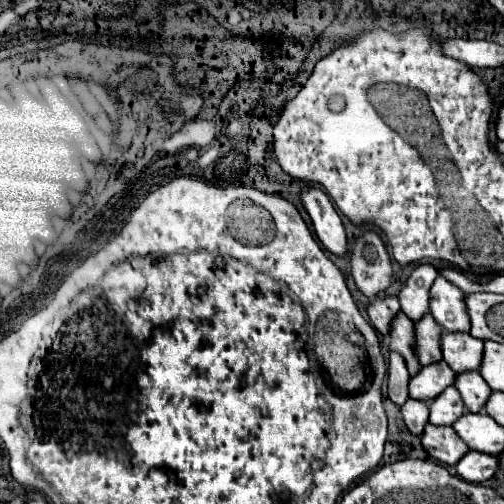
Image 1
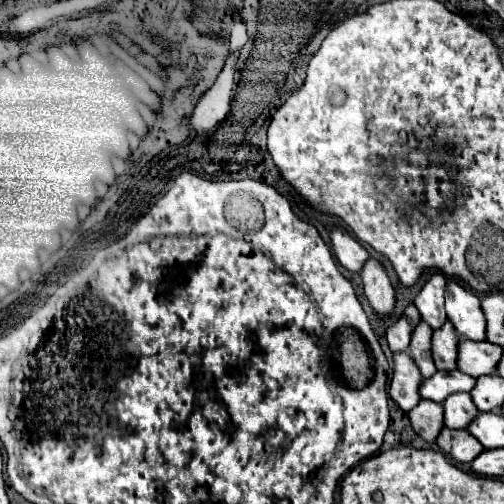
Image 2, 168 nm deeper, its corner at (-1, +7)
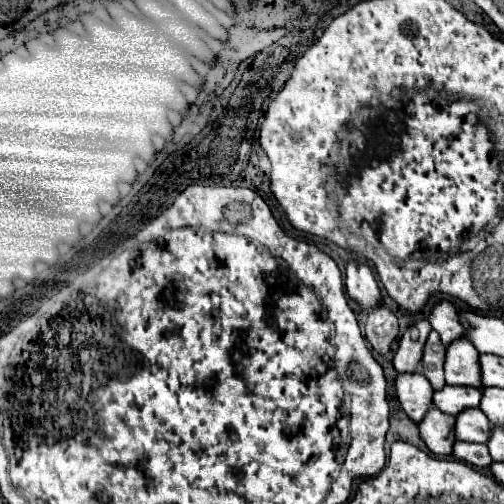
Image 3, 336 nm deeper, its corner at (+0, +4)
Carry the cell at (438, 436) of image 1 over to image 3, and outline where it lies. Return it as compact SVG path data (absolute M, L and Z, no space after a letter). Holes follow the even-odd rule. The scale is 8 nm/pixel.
M455 442L455 450L453 450L453 456L457 460L463 460L471 466L477 466L477 468L489 468L491 466L491 456L487 452L487 446L485 444L471 444L471 442Z

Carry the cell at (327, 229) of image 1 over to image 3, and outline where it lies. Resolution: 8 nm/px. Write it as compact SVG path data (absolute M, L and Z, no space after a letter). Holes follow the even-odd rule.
M357 262L347 264L345 288L347 288L349 298L355 300L367 312L383 304L377 280L367 264L357 264Z

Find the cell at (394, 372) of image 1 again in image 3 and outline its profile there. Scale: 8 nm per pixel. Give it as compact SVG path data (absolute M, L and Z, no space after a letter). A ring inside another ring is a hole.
M419 372L399 374L395 388L397 388L397 398L399 398L403 410L407 412L407 416L413 422L419 424L425 418L427 410L433 406L431 396L435 390L433 390L431 382Z

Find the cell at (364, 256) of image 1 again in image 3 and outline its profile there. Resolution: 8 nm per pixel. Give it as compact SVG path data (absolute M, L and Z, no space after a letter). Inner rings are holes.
M379 306L369 314L365 324L365 338L369 340L369 344L377 354L387 354L397 334L399 334L399 324L389 308Z

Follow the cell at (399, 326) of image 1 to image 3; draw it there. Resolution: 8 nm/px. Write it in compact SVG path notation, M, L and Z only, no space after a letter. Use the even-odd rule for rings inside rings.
M431 330L427 344L425 344L425 354L423 354L421 366L423 366L423 374L433 384L435 390L445 386L445 380L443 380L443 352L445 350L447 348L441 344L439 334L435 330Z

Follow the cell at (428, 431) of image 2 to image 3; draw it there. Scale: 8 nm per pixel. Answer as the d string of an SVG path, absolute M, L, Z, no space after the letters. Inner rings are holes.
M431 408L423 422L419 424L421 438L427 448L437 456L451 456L455 438L451 438L455 428L455 416L447 416L437 408Z

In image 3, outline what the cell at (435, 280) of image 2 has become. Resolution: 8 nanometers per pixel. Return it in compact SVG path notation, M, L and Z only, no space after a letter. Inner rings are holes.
M443 300L443 302L439 302L439 304L433 306L431 316L429 316L429 322L431 322L433 330L439 332L441 342L445 346L451 344L451 340L457 340L457 338L465 338L467 336L463 324L459 320L459 310L451 302L447 302L447 300Z

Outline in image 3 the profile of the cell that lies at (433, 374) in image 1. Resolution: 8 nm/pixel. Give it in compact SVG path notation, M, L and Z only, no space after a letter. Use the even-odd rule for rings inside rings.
M445 386L443 390L435 392L433 404L451 416L457 416L465 408L477 408L479 396L483 396L481 390L469 388L469 386Z

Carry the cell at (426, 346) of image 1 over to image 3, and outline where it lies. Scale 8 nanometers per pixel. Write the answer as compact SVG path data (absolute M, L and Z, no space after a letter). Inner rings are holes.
M461 338L447 346L445 380L453 386L473 386L483 390L483 384L479 384L479 352L469 340Z

